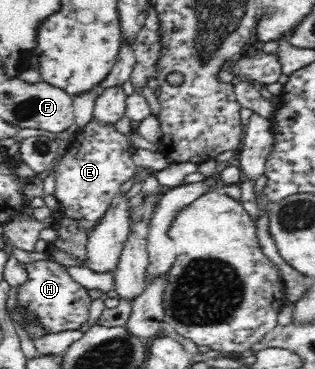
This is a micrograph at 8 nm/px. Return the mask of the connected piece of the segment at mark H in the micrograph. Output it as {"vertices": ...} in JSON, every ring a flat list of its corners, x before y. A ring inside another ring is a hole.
{"vertices":[[38,260,26,268,29,277,17,289,17,298,22,310,34,313,30,325,44,325,46,329,50,329,49,334,60,330,79,329,81,326,85,328,92,321,97,305,88,295,88,289,74,281,66,267,54,260]]}

